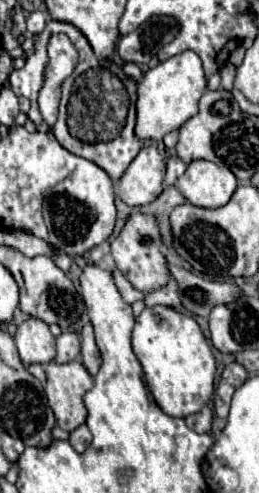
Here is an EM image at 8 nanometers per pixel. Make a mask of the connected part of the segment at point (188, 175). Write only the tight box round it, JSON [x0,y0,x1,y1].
[174,160,238,208]

